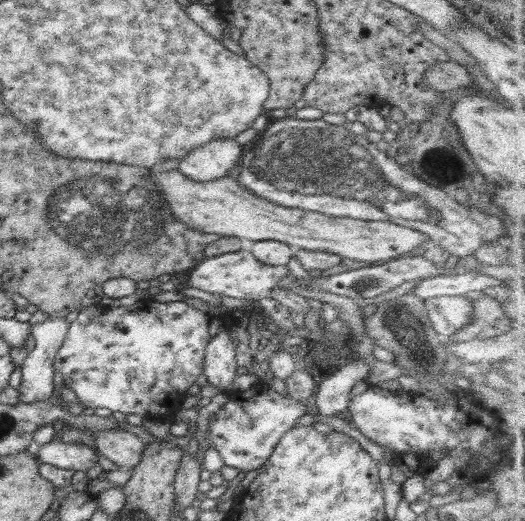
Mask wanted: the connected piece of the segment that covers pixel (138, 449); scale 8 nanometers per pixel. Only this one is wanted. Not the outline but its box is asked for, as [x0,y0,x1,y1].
[94,430,147,469]

